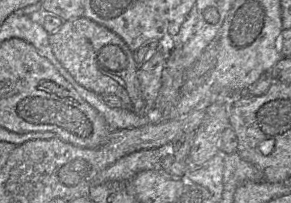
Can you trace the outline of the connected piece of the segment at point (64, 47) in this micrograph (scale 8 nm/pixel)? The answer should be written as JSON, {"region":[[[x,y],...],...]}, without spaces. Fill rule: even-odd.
{"region":[[[76,18],[64,20],[60,28],[49,35],[49,43],[55,58],[79,85],[98,95],[119,97],[122,108],[137,115],[149,112],[142,97],[134,52],[116,33],[90,19]]]}

